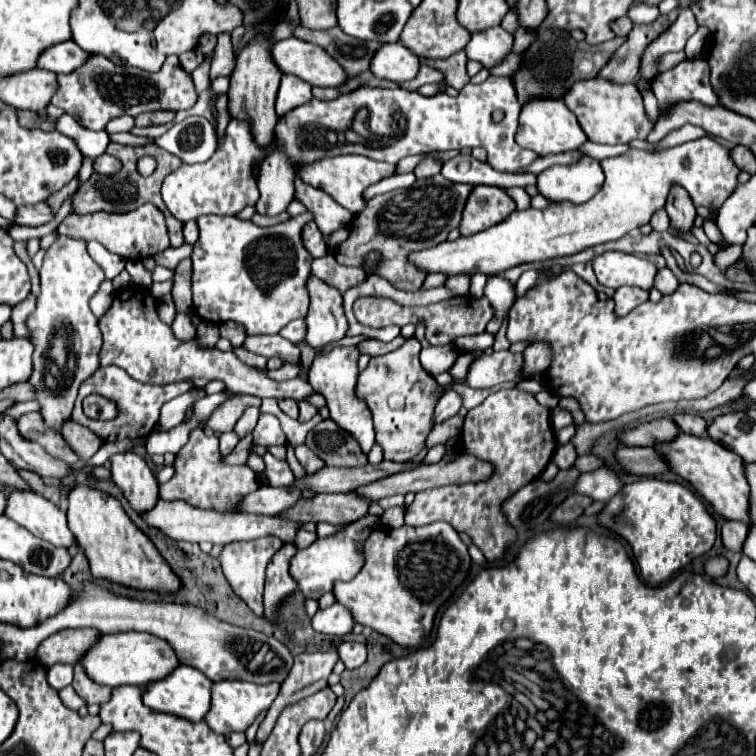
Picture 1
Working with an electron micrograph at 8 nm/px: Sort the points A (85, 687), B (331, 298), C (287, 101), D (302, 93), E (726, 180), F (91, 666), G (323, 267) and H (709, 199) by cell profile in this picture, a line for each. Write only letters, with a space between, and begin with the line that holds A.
A
B
C D
E H
F
G

